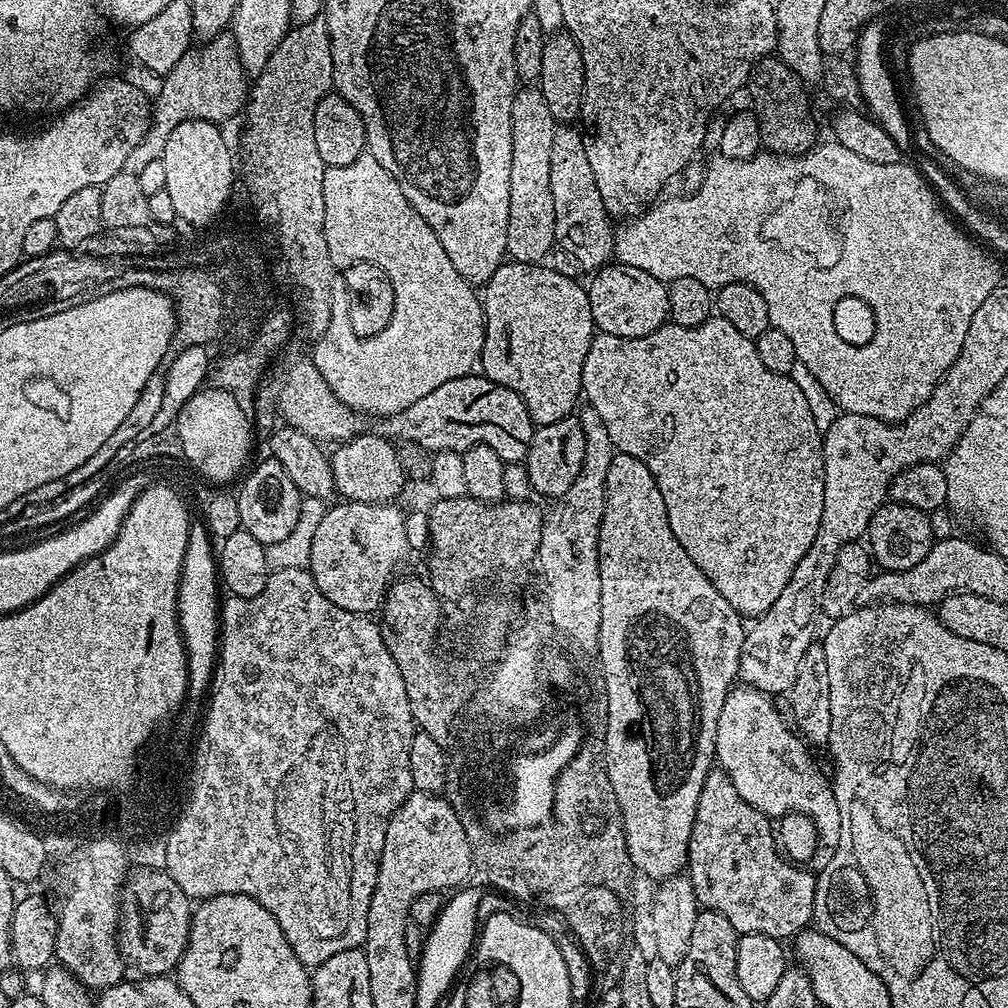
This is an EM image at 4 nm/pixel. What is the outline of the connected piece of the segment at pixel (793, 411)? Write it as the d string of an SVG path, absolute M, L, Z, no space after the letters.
M714 314L702 322L702 326L678 326L669 322L654 330L654 334L646 334L642 338L618 338L605 332L593 335L586 362L582 362L582 396L587 407L598 410L598 418L602 418L602 426L606 426L610 442L614 442L617 452L638 458L638 462L650 470L658 490L662 490L662 502L666 502L666 518L670 522L670 530L674 530L674 538L678 538L678 542L682 542L682 550L694 558L694 566L710 578L714 590L718 590L718 594L722 594L722 598L726 598L726 602L730 602L741 617L755 618L770 610L778 594L782 594L786 582L790 582L794 566L798 566L798 562L802 562L802 554L810 550L820 529L826 498L824 437L814 423L805 395L790 376L768 370L758 358L755 339L730 326L726 318Z

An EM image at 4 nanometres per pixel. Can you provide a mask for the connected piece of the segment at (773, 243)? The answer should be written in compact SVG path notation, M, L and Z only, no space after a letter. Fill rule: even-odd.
M838 142L831 143L817 143L811 151L796 156L776 155L765 150L761 150L753 160L735 160L729 156L717 155L713 159L716 161L709 166L700 189L693 196L680 196L677 200L661 199L643 214L621 223L624 225L615 229L616 241L612 254L615 263L638 266L638 270L646 270L646 274L654 274L654 278L665 282L674 278L698 278L698 282L713 290L719 290L728 284L754 286L754 290L758 290L762 298L766 298L771 327L784 331L787 337L797 342L803 341L807 328L812 331L804 336L808 344L801 343L797 347L797 361L804 363L806 369L818 378L840 412L884 414L889 404L892 408L904 407L903 415L909 416L914 414L914 410L918 410L922 398L933 392L937 382L948 374L950 366L962 350L962 342L966 342L966 330L970 330L970 322L974 319L978 306L982 306L982 302L986 302L997 284L1001 283L1000 268L996 265L997 257L985 245L973 239L949 215L940 203L939 196L932 191L932 185L917 169L915 172L906 162L892 165L870 162L869 159L846 150ZM856 296L868 308L856 308Z

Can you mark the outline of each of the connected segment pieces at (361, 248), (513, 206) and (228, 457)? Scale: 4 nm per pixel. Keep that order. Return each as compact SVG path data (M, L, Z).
M365 154L350 162L350 166L325 168L322 198L326 202L326 246L330 246L332 261L344 264L355 257L379 260L380 265L391 272L394 294L398 296L395 321L392 321L387 332L376 336L376 340L371 340L368 344L348 332L348 316L344 316L344 296L332 298L330 326L310 352L310 359L318 366L322 378L326 378L330 390L334 390L334 394L346 406L365 417L383 418L406 410L406 406L418 402L418 398L426 398L430 390L438 390L438 386L469 375L477 367L484 341L480 338L448 340L448 320L462 319L471 310L472 300L464 296L465 289L457 279L454 266L450 266L450 258L446 258L446 250L442 250L442 242L438 242L434 230L426 226L418 210L410 206L396 179L382 170L374 157Z
M521 87L512 100L510 114L510 222L506 225L508 256L518 264L541 263L556 244L554 197L550 194L550 154L557 127L558 121L554 114L550 114L550 106L546 106L546 98L542 98L539 87Z
M225 387L204 388L198 391L183 406L179 414L170 425L154 434L150 439L136 441L135 444L121 447L113 455L112 463L101 475L95 476L90 482L82 486L72 487L66 494L60 494L58 499L47 499L43 502L28 503L20 515L8 520L2 532L6 536L18 534L30 528L40 528L68 517L70 514L84 507L86 503L93 503L102 493L105 479L110 478L119 466L142 460L159 459L160 457L176 457L181 463L193 468L204 477L214 482L228 482L243 473L243 466L250 452L253 436L246 430L246 422L242 418L242 402L233 391L226 391Z

